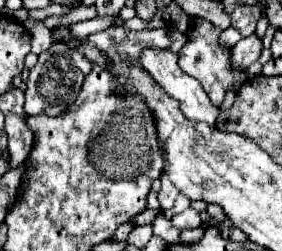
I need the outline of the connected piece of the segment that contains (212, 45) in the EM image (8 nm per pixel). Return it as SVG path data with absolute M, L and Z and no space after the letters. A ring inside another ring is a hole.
M194 17L192 23L190 23L190 31L186 33L190 41L180 53L180 67L184 69L184 73L188 73L190 77L196 77L202 83L202 89L206 91L208 99L216 107L222 105L222 99L224 99L224 93L226 93L228 87L242 85L248 79L246 71L234 69L230 65L230 47L220 45L220 33L222 31L218 27L214 27L210 21Z

